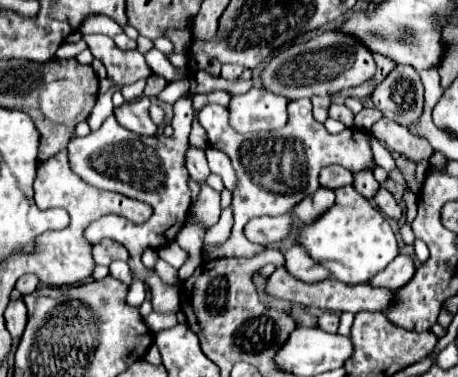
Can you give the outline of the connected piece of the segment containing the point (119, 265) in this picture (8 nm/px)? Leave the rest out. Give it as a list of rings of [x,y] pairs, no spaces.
[[[113,261],[110,264],[110,275],[124,281],[126,285],[132,283],[132,275],[130,275],[130,269],[128,269],[127,262],[124,261]]]

